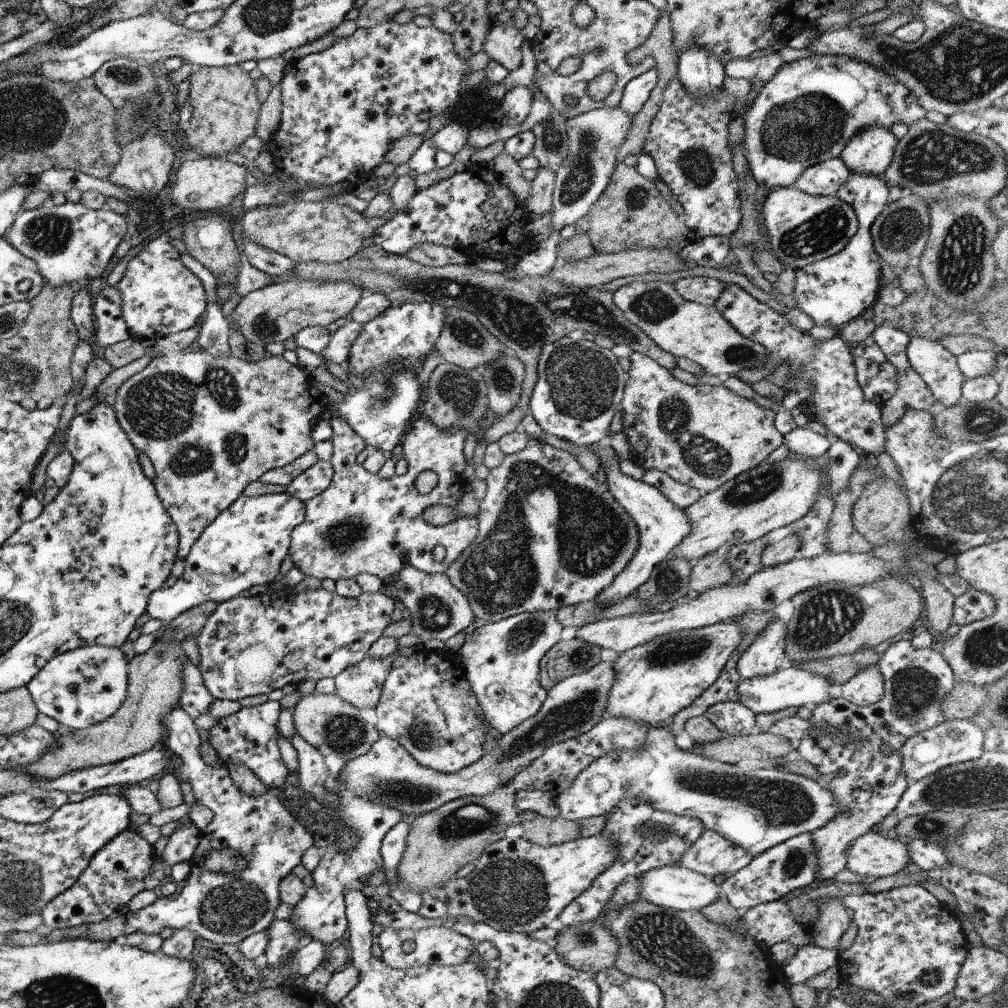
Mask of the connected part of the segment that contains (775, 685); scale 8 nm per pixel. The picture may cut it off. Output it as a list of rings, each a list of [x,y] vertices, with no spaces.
[[[788,664],[783,668],[767,674],[767,676],[751,676],[751,678],[739,680],[737,684],[737,702],[743,704],[745,708],[749,708],[753,714],[767,714],[769,712],[776,712],[782,708],[799,708],[799,706],[815,707],[823,702],[827,702],[829,690],[832,684],[827,682],[827,678],[823,676],[815,676],[809,674],[806,670],[799,670],[799,668],[791,667]]]

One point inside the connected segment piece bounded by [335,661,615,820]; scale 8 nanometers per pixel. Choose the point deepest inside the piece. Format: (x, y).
(387, 774)

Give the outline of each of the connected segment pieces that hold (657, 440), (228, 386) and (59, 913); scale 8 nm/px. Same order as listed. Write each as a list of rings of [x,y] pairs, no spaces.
[[[639,352],[628,356],[629,369],[625,380],[619,412],[622,416],[621,432],[625,436],[630,456],[643,470],[659,470],[671,480],[693,487],[702,494],[711,492],[741,473],[763,462],[783,442],[783,435],[773,426],[775,412],[741,398],[726,387],[689,386],[676,379],[655,360]]]
[[[194,346],[181,353],[172,353],[159,358],[152,358],[143,370],[133,374],[131,378],[127,378],[117,388],[115,402],[112,406],[117,424],[127,435],[127,440],[131,442],[131,446],[139,453],[143,452],[151,461],[155,473],[152,480],[155,494],[157,494],[163,510],[167,512],[167,516],[171,518],[171,522],[173,522],[178,531],[177,556],[179,559],[183,560],[187,556],[189,548],[199,538],[201,530],[207,524],[211,524],[217,518],[217,514],[225,510],[243,492],[244,486],[257,480],[263,472],[285,466],[285,464],[295,460],[297,456],[301,456],[303,452],[307,452],[309,448],[314,447],[314,442],[311,440],[310,435],[311,426],[318,421],[318,417],[324,412],[321,404],[317,403],[319,400],[321,400],[321,396],[319,396],[317,389],[313,387],[313,381],[311,381],[309,375],[301,367],[289,364],[282,355],[272,356],[268,354],[258,362],[245,362],[245,360],[231,355],[225,356],[225,358],[217,358]]]
[[[127,828],[118,832],[101,850],[93,854],[77,880],[41,908],[42,930],[73,928],[81,924],[98,923],[115,914],[119,906],[143,890],[143,878],[155,859],[154,848],[137,831]]]

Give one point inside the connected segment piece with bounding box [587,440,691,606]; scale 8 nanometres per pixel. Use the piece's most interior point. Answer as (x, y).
(660, 525)

